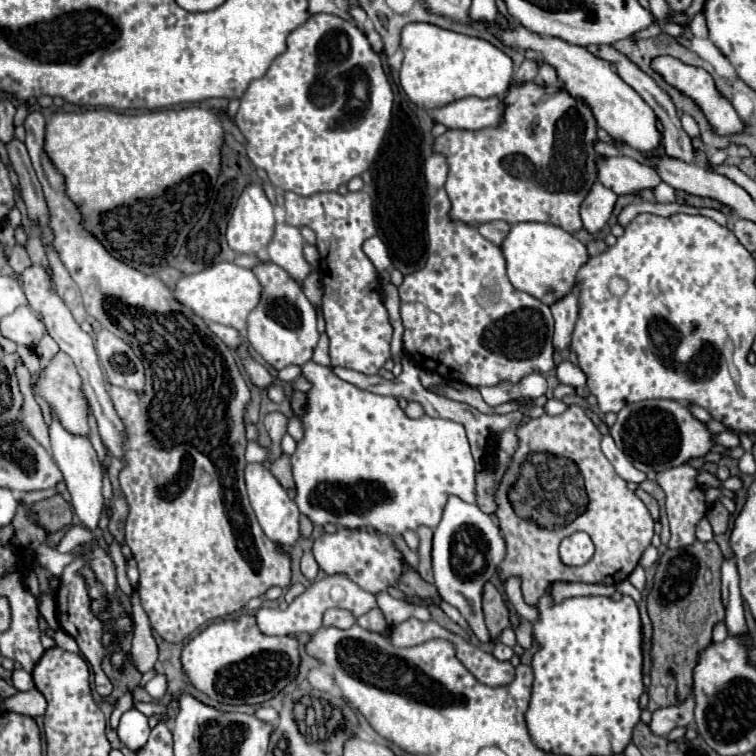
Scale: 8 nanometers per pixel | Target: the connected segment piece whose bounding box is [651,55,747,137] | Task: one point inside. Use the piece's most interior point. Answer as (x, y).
(694, 82)

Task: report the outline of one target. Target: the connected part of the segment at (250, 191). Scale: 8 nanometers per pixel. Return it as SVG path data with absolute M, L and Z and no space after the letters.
M249 183L233 211L227 227L229 247L237 253L257 253L273 237L273 205L259 183Z

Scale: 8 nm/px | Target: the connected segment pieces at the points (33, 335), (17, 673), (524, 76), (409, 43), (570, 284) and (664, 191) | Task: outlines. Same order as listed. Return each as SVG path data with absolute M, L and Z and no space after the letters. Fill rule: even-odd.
M23 305L15 313L1 319L1 333L19 345L35 349L47 329L43 321L27 305Z
M15 669L15 671L13 671L13 685L15 685L15 689L19 689L19 691L29 691L29 689L35 687L33 681L31 681L31 675L29 675L25 669Z
M525 59L523 65L517 69L517 73L513 77L513 83L521 85L521 83L527 83L527 81L535 81L535 77L537 77L537 63Z
M409 23L401 31L405 53L401 67L401 87L407 97L423 109L439 109L465 97L495 97L511 85L513 61L489 41L447 31L429 23Z
M515 223L501 243L507 261L507 277L519 291L531 293L539 301L551 305L575 287L575 275L583 261L589 259L587 247L565 229L551 223Z
M661 181L661 183L655 187L655 199L657 199L659 203L673 203L673 201L675 201L675 189Z

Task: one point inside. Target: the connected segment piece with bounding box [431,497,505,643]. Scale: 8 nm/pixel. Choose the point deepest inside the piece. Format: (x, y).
(468, 547)

